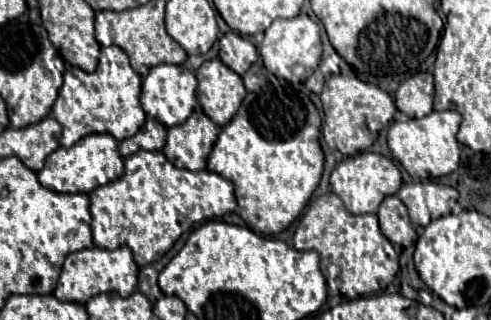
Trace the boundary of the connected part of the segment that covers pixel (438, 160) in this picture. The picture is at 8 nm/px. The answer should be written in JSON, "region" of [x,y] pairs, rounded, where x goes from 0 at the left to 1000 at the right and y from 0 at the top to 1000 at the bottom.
{"region":[[[927,344],[906,350],[878,350],[866,369],[833,369],[833,375],[809,372],[792,394],[788,419],[788,456],[804,500],[817,506],[817,519],[833,538],[837,556],[874,563],[894,556],[906,544],[919,544],[935,519],[935,444],[927,431],[939,363]]]}

